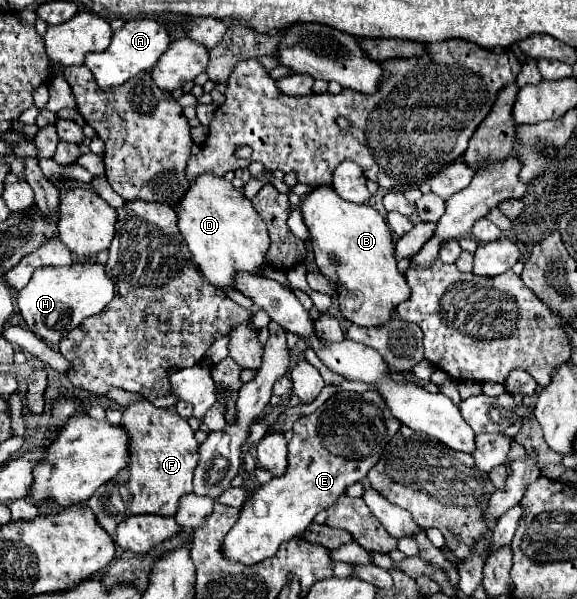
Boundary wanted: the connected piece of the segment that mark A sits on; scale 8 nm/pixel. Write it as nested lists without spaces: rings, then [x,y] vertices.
[[[153,19],[127,21],[119,31],[113,33],[113,41],[103,53],[89,53],[85,57],[85,65],[91,69],[99,87],[107,89],[107,87],[123,85],[127,79],[135,77],[137,73],[153,69],[153,65],[165,53],[169,43],[171,43],[169,33],[161,23],[157,23]]]

